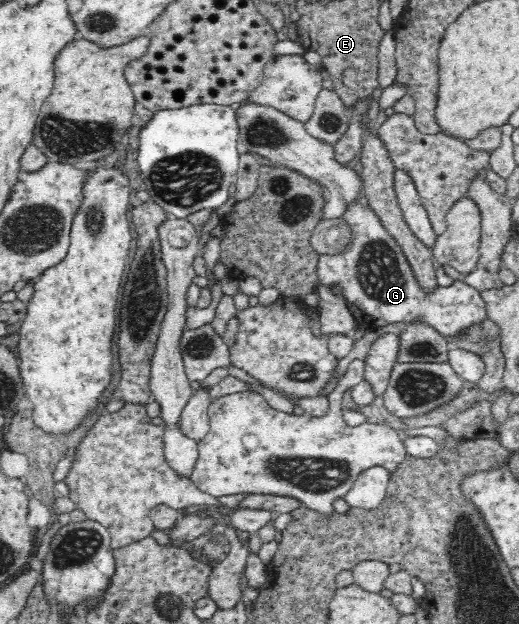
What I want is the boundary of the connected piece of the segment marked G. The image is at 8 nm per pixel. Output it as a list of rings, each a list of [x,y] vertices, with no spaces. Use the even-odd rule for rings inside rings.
[[[365,200],[351,205],[343,218],[351,226],[351,245],[341,255],[320,254],[317,275],[320,284],[336,287],[352,309],[359,328],[376,330],[393,323],[411,323],[415,317],[426,317],[444,336],[457,339],[469,335],[469,329],[488,321],[488,311],[481,292],[461,279],[427,296],[414,278],[409,262],[397,242],[385,231],[377,214]]]

